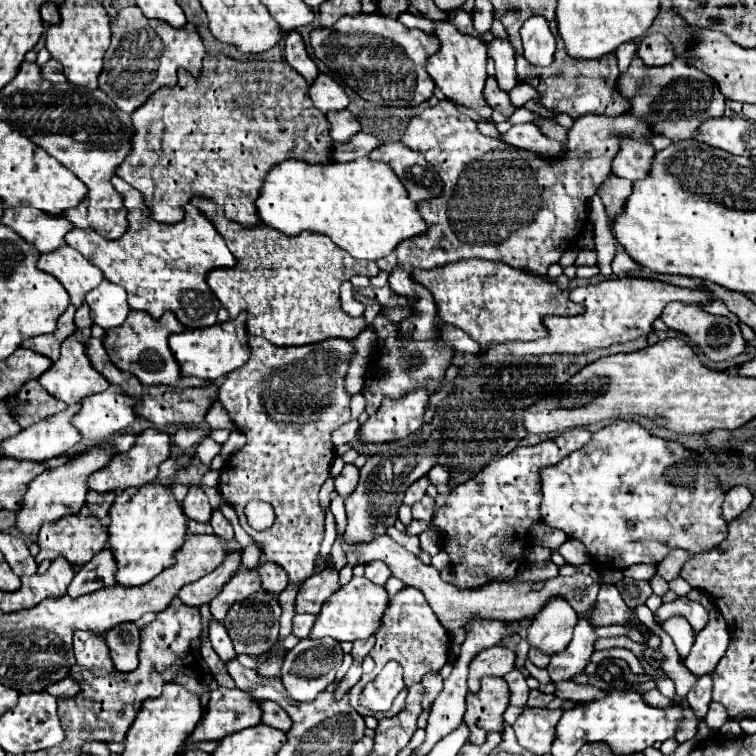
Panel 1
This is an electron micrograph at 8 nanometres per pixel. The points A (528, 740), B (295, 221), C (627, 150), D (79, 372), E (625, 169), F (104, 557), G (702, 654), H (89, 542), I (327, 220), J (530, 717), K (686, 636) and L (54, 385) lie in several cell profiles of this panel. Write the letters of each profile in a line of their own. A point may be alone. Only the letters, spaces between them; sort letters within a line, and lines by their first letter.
A J
B I
C E
D L
F
G
H
K

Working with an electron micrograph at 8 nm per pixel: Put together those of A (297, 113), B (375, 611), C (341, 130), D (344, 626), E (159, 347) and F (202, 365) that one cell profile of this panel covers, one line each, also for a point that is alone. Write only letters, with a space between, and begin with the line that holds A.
A
B D
C
E
F

